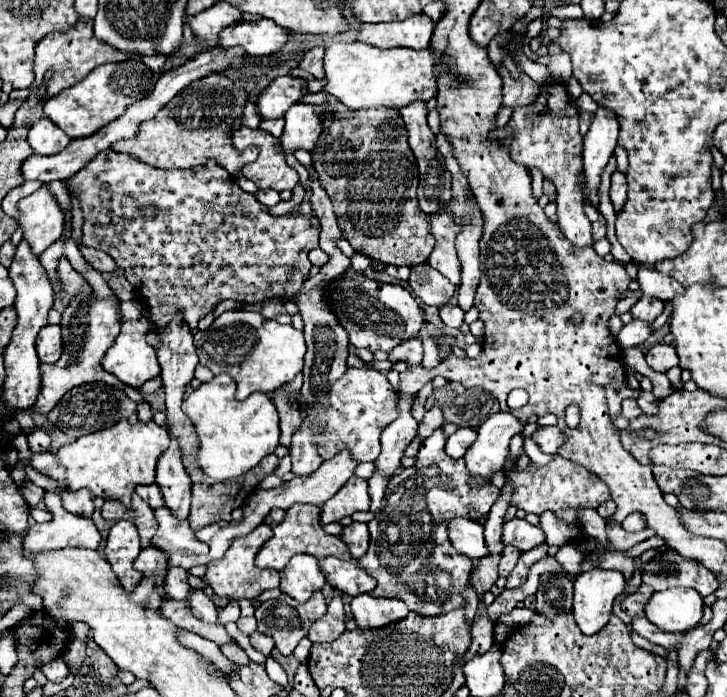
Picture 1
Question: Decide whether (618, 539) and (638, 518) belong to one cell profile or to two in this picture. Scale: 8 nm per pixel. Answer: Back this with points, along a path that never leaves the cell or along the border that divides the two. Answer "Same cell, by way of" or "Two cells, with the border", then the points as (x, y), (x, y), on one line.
Two cells, with the border (621, 524), (621, 526), (626, 531), (629, 532), (640, 532), (647, 528)

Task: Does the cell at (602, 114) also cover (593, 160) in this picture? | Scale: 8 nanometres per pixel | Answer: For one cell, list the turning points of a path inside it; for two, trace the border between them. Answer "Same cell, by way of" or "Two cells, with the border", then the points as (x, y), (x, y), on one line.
Same cell, by way of (600, 158)

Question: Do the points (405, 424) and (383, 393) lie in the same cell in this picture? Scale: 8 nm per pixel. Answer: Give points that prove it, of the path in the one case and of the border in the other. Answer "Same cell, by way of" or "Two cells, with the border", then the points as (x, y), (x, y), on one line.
Two cells, with the border (375, 462), (381, 453), (382, 431), (388, 425), (390, 425), (390, 423), (393, 423), (397, 419), (397, 416), (399, 416), (399, 394)

